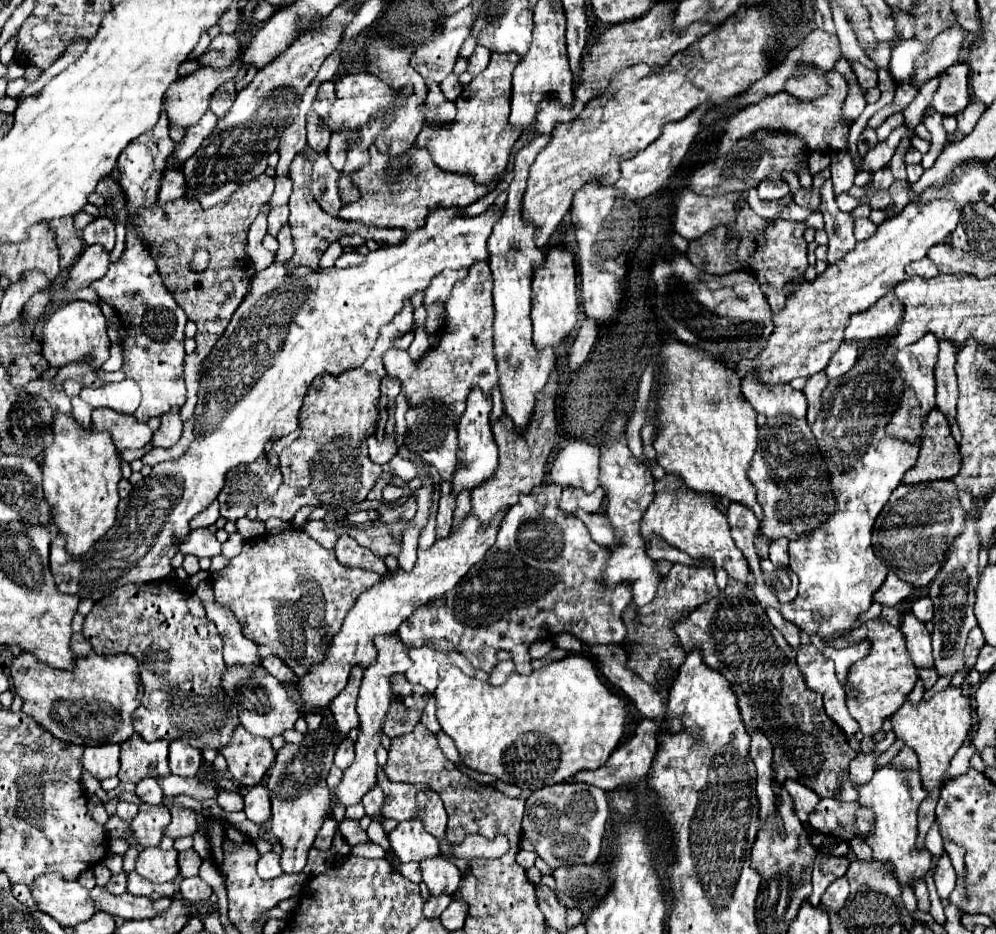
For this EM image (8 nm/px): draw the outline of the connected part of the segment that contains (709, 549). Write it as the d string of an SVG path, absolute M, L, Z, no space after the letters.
M667 475L663 481L655 483L655 501L647 507L645 517L641 519L641 535L645 543L651 543L653 535L661 537L667 545L697 557L697 559L709 559L713 567L721 567L727 571L729 579L735 579L743 585L747 585L749 577L749 565L743 557L743 553L733 543L729 523L725 515L715 507L713 497L697 495L691 489L687 489L677 477Z

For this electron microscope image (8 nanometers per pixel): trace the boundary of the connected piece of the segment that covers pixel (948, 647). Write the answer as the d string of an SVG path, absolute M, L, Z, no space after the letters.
M971 517L965 523L963 533L953 541L953 547L929 585L929 597L935 607L933 615L933 657L935 657L935 667L939 671L939 677L953 677L957 671L965 667L965 657L963 657L963 647L969 631L977 625L975 613L973 613L973 603L975 603L975 585L977 585L977 555L979 555L979 539L977 539L977 517Z

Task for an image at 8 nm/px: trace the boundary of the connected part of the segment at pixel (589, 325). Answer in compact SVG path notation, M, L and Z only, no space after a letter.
M585 319L585 323L581 325L579 333L577 333L577 339L573 343L573 351L571 351L571 357L569 357L569 369L575 371L577 367L581 367L589 353L591 353L591 347L595 343L595 337L597 337L597 331L599 331L599 323L595 319Z

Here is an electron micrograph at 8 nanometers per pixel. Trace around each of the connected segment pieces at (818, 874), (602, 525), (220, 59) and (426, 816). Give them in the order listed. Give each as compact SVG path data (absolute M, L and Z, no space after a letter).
M819 855L815 859L815 865L813 865L813 893L807 901L813 907L819 907L821 903L817 903L817 895L823 895L833 879L845 875L847 867L849 867L847 857L823 857L823 855Z
M575 511L575 517L579 517L587 525L587 529L589 529L589 533L591 533L595 543L599 543L603 547L613 543L615 533L613 533L613 529L611 529L611 525L609 525L605 515L601 515L601 513L591 515L591 513L585 513L585 511Z
M217 35L215 39L211 39L207 51L197 57L197 61L209 67L227 67L239 49L241 45L235 35Z
M429 791L429 805L425 807L425 811L421 813L421 819L425 823L425 829L429 833L433 833L437 839L441 839L445 835L445 825L447 825L447 813L445 807L441 803L441 797L435 791Z

